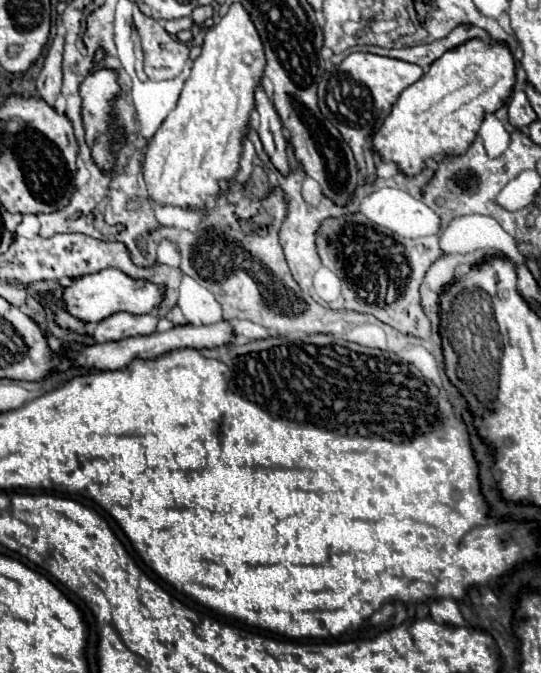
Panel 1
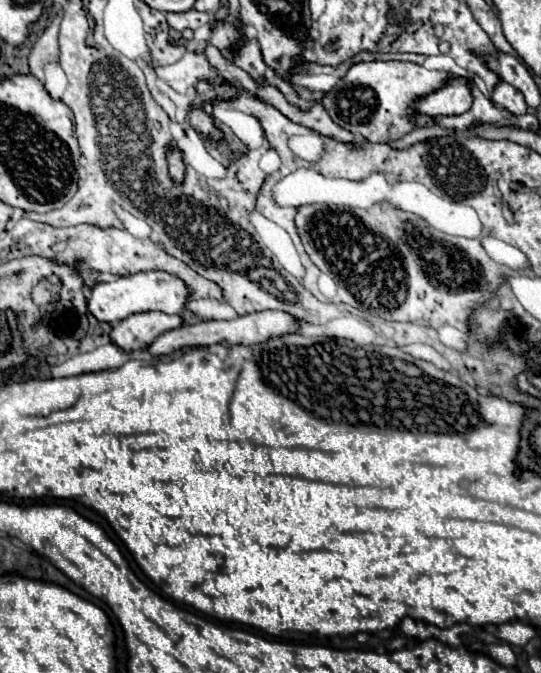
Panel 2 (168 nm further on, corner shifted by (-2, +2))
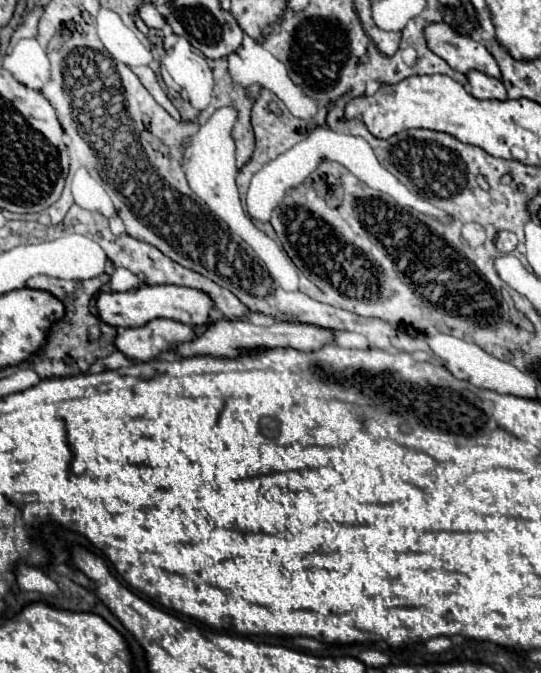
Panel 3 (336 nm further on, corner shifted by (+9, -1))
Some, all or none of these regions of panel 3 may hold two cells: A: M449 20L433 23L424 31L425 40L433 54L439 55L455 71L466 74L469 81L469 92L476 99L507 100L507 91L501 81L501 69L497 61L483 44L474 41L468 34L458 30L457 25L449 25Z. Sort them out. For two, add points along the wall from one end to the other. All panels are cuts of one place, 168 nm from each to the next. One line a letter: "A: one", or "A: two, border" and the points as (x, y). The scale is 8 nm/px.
A: two, border (466, 74), (470, 70), (480, 70), (500, 80)

